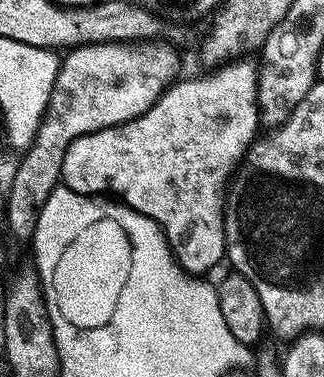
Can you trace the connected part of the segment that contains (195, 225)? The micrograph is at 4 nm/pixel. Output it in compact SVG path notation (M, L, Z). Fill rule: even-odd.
M241 58L229 62L209 71L212 72L209 76L200 76L197 80L177 79L158 98L158 102L146 110L146 114L114 128L78 137L66 150L60 167L63 187L81 196L115 194L128 207L150 218L162 229L176 261L185 272L208 274L204 272L210 271L226 256L226 189L258 136L256 128L260 124L260 114L256 110L257 65L250 61Z

